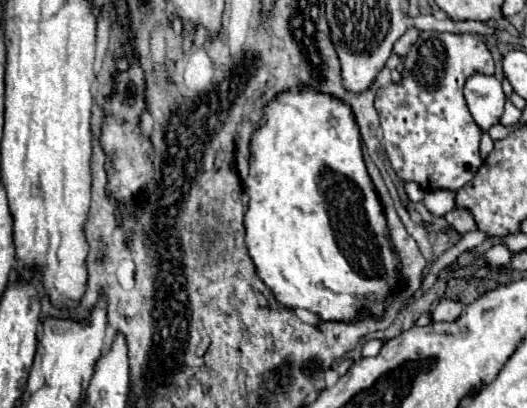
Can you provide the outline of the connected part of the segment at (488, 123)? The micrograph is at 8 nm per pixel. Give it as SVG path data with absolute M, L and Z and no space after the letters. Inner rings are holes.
M471 76L465 84L465 100L475 124L483 132L489 132L491 126L499 124L503 116L505 94L501 90L501 82L495 76Z

